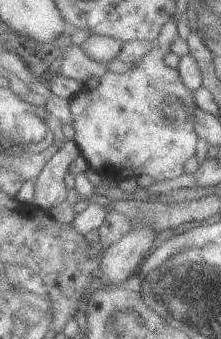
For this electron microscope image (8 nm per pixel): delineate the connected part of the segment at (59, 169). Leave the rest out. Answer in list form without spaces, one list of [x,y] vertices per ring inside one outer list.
[[[69,141],[47,163],[36,181],[36,191],[33,203],[43,210],[50,211],[55,206],[61,206],[69,198],[67,188],[67,174],[75,160],[84,156],[81,145],[76,141]]]

